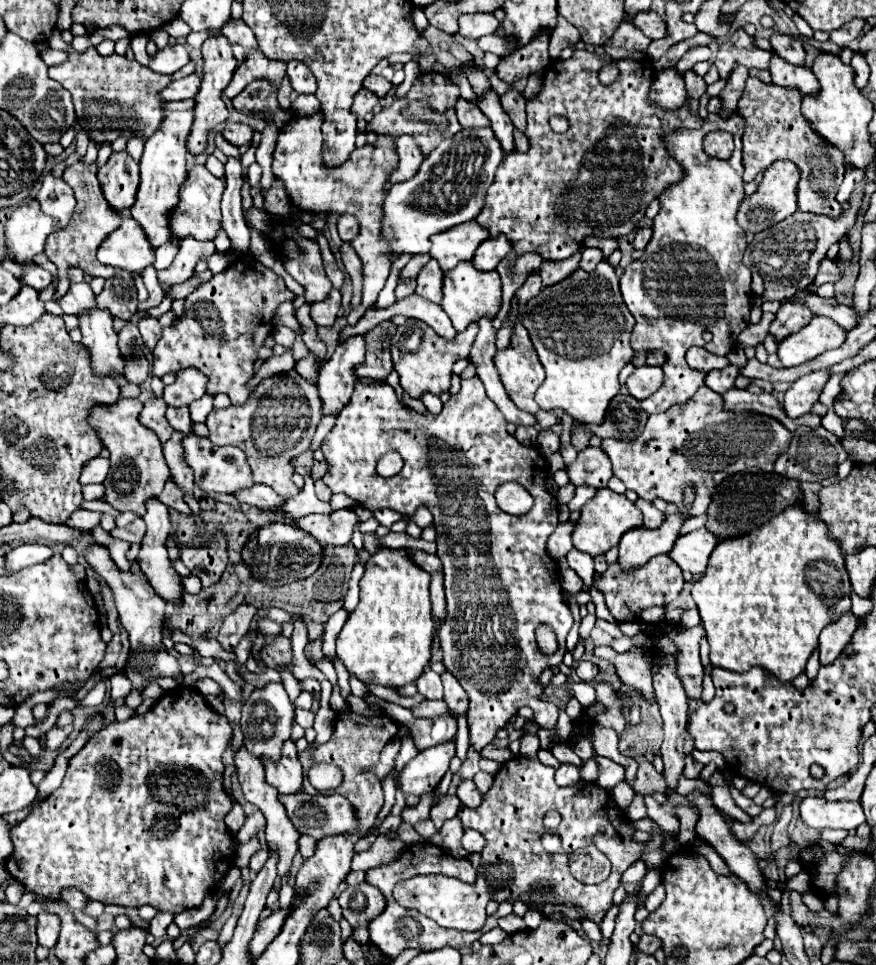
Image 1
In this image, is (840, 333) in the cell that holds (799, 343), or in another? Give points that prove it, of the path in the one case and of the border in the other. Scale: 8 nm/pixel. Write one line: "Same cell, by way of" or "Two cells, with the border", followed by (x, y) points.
Same cell, by way of (820, 341)

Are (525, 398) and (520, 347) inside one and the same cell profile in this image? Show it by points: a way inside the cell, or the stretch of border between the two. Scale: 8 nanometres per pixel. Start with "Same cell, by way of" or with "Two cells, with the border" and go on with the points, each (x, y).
Same cell, by way of (515, 368)

